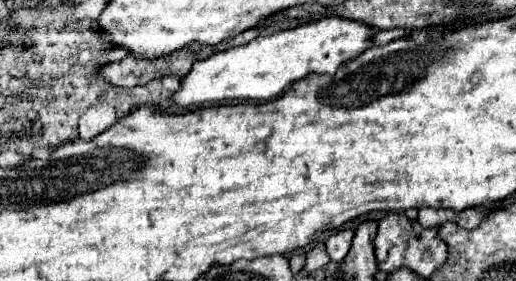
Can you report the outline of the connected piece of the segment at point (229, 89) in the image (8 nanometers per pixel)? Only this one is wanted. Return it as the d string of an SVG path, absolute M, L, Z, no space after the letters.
M331 16L317 22L297 26L293 30L281 30L271 36L259 36L249 44L217 52L205 60L193 64L191 72L181 78L179 90L171 96L177 106L207 104L221 100L259 100L267 102L277 98L289 84L305 78L307 74L335 72L335 68L359 56L369 48L369 26L361 22L349 22L347 18Z

